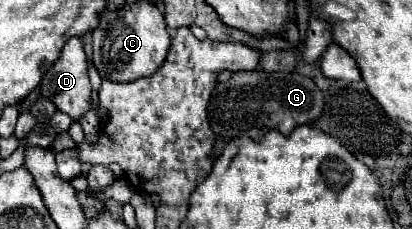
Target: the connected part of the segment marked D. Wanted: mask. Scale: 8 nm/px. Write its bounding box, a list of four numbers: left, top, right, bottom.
[39,37,91,121]

